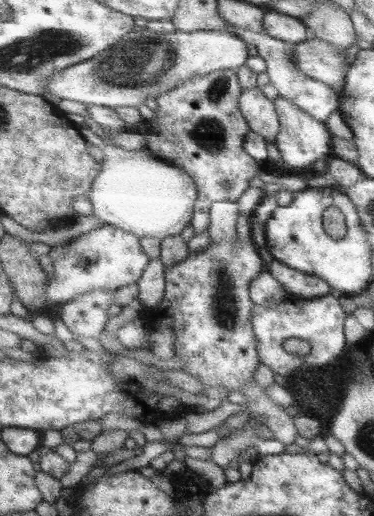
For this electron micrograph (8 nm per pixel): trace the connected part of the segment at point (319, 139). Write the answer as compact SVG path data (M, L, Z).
M279 96L274 100L282 122L282 130L278 133L276 143L286 166L290 170L308 170L315 166L318 160L324 160L326 156L333 155L333 134L327 124L322 120L316 120L308 112L304 112L294 100L286 100Z

